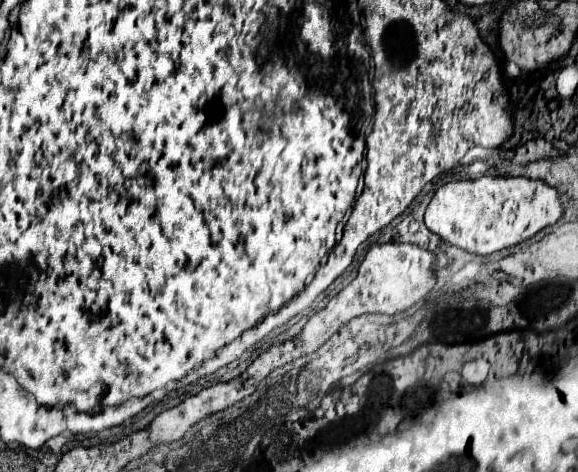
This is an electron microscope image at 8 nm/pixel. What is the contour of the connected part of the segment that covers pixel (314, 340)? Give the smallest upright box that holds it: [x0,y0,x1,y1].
[242,243,436,383]

